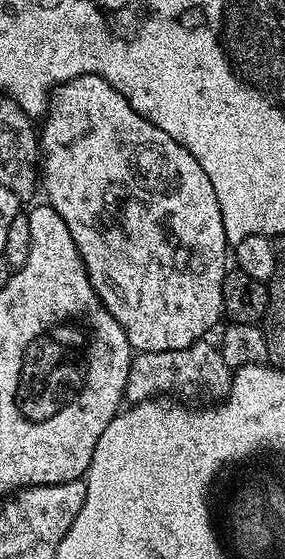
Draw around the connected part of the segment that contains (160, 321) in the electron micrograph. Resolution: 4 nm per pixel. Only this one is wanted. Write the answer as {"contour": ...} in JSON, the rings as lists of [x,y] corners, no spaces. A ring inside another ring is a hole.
{"contour":[[[82,75],[76,79],[70,79],[68,83],[61,83],[51,93],[51,102],[47,104],[47,114],[41,123],[41,187],[47,190],[46,202],[57,213],[61,213],[61,221],[65,221],[69,234],[73,237],[73,241],[77,245],[77,253],[81,253],[81,261],[87,270],[89,281],[93,285],[93,289],[97,293],[99,302],[105,305],[105,309],[117,321],[117,325],[121,325],[121,329],[125,333],[125,337],[129,341],[129,345],[136,352],[152,351],[153,353],[161,353],[162,351],[172,351],[173,349],[185,349],[189,345],[200,342],[215,327],[218,319],[224,318],[223,314],[223,278],[229,270],[229,244],[227,242],[227,226],[223,224],[223,214],[221,213],[221,205],[217,205],[217,193],[213,193],[213,181],[209,181],[209,173],[205,173],[205,169],[201,169],[201,165],[197,165],[197,157],[193,157],[193,153],[189,153],[189,149],[185,149],[177,141],[173,141],[173,137],[169,137],[169,133],[165,133],[165,129],[161,129],[157,125],[153,125],[145,117],[141,117],[137,113],[137,109],[131,102],[121,93],[117,93],[117,89],[113,89],[113,85],[109,85],[109,81],[105,81],[99,75]]]}

